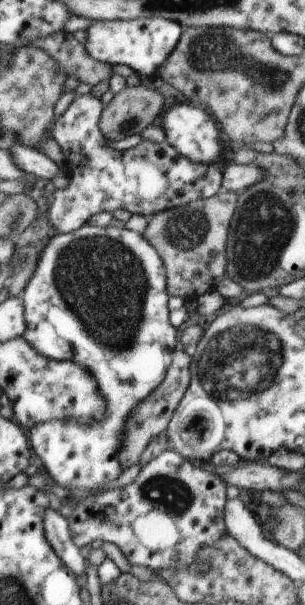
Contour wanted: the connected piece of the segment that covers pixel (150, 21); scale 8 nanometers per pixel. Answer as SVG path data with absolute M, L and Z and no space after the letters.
M136 18L135 20L98 20L86 30L85 48L90 57L98 61L128 65L136 74L153 78L157 69L172 56L178 47L184 28L177 22L166 18Z

